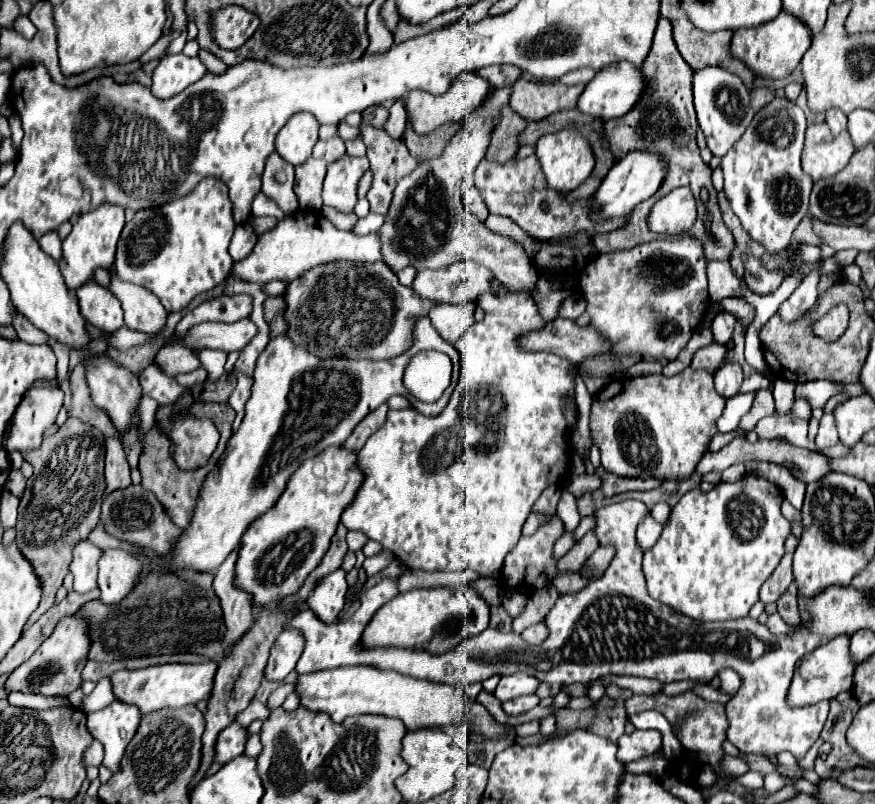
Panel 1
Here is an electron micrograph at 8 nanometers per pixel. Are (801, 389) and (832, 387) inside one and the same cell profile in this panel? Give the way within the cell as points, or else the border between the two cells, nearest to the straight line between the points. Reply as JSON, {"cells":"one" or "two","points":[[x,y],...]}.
{"cells":"one","points":[[816,391]]}

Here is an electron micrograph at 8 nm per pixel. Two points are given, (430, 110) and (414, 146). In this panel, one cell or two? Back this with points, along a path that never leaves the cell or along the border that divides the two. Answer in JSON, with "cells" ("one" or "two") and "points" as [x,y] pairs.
{"cells":"two","points":[[409,121],[412,123],[413,131],[416,131],[417,135],[428,135],[445,123],[463,121]]}

